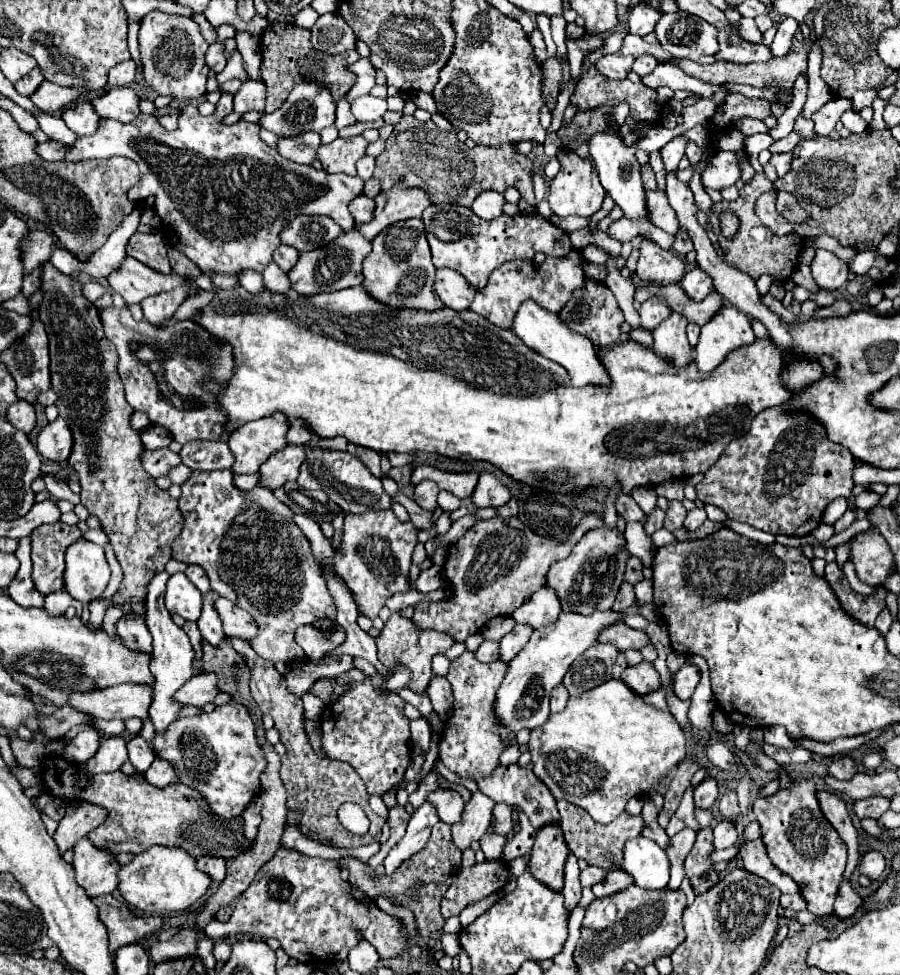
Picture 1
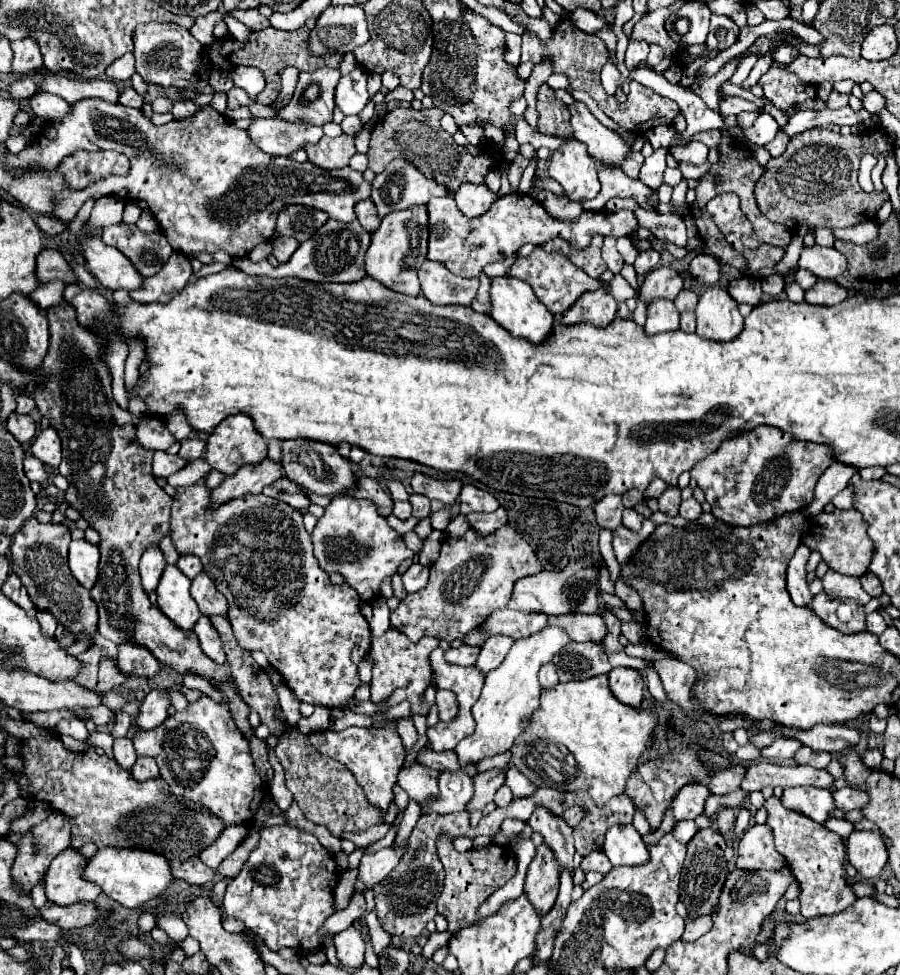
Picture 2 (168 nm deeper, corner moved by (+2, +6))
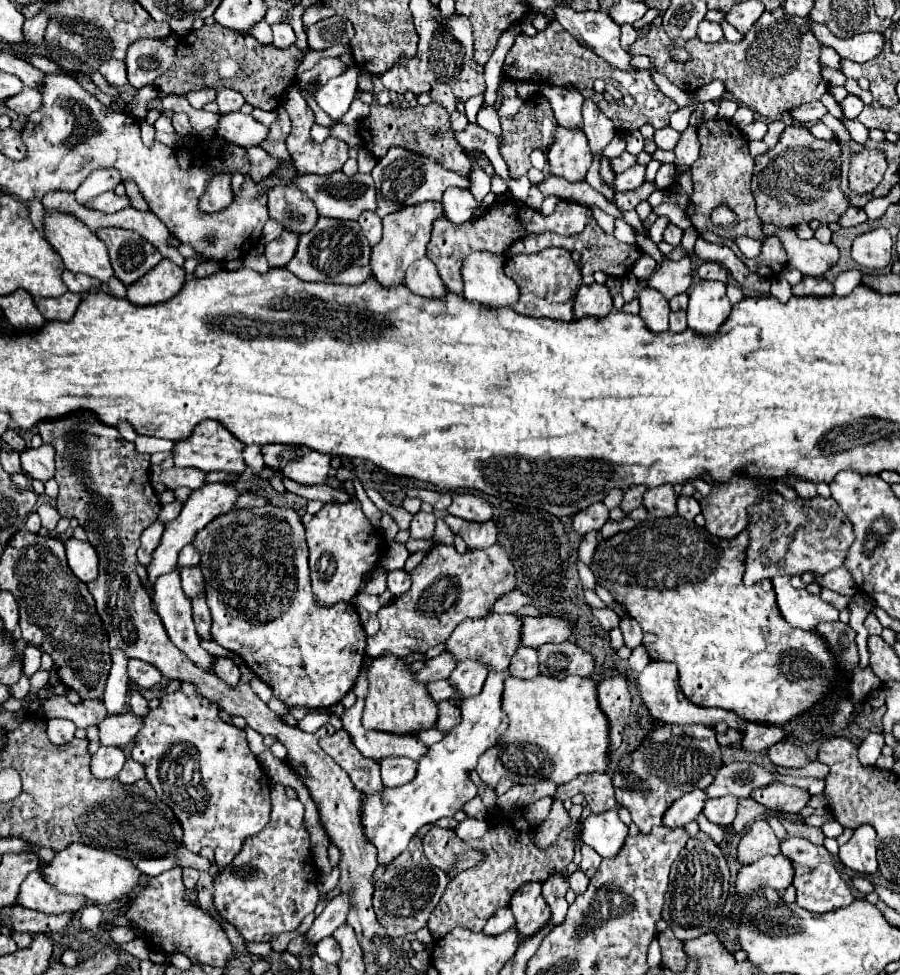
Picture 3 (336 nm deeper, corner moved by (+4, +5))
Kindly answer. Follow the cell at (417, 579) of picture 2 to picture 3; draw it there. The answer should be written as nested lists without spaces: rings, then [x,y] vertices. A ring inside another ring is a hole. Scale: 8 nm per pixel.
[[[396,569],[396,571],[390,571],[388,573],[388,591],[392,595],[402,595],[406,593],[408,589],[412,587],[412,579],[410,579],[410,573],[404,571],[404,569]]]

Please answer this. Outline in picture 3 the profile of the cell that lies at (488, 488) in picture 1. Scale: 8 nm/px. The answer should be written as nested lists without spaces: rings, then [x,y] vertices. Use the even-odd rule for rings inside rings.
[[[454,493],[452,505],[448,507],[450,515],[468,519],[468,521],[490,521],[492,519],[492,505],[474,493]]]

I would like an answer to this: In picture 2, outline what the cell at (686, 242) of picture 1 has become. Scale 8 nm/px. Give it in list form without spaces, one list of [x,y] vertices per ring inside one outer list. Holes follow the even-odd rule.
[[[636,208],[634,216],[642,228],[650,228],[654,238],[674,242],[676,246],[686,246],[686,226],[680,216],[674,214],[656,214],[654,210]]]

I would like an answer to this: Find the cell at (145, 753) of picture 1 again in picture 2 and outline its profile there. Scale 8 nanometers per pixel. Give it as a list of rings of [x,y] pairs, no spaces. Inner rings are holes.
[[[116,738],[112,744],[112,752],[114,752],[114,760],[118,762],[118,766],[126,768],[126,770],[130,770],[138,758],[134,752],[132,740],[128,740],[128,738]]]

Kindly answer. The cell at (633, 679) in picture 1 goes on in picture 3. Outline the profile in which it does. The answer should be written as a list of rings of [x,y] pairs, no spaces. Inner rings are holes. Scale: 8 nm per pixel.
[[[622,675],[604,679],[598,685],[598,697],[604,713],[608,713],[608,719],[612,719],[612,749],[616,749],[622,743],[622,731],[630,717],[632,695],[628,689],[628,679]]]

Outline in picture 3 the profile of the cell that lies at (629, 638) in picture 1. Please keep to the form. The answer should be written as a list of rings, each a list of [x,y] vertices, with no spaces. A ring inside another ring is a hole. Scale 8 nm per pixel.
[[[522,617],[522,645],[538,649],[544,643],[562,643],[572,637],[572,619],[566,617]]]

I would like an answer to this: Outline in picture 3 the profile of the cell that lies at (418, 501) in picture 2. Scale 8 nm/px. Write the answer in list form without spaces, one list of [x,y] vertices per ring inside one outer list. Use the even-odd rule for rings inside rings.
[[[418,511],[412,519],[412,525],[410,525],[412,539],[430,539],[434,535],[434,521],[436,521],[434,513]]]

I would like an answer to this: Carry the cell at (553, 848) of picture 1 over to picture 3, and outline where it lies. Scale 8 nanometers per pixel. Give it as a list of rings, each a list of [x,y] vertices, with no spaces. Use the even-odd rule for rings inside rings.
[[[532,881],[520,885],[510,899],[510,909],[516,919],[516,929],[522,937],[530,937],[550,921],[550,907],[542,897],[542,883]]]

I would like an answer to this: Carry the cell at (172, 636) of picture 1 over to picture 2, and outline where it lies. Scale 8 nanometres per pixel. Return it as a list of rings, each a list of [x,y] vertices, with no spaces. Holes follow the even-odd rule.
[[[158,546],[146,548],[140,560],[140,576],[142,576],[142,586],[146,592],[156,590],[164,568],[166,568],[166,560],[164,560],[162,550]]]

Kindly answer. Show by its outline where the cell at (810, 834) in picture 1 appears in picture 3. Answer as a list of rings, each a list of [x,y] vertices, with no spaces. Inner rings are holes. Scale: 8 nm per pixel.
[[[786,835],[786,839],[780,841],[780,849],[782,849],[782,855],[792,861],[792,867],[794,867],[794,887],[798,891],[796,895],[798,907],[812,913],[828,913],[832,909],[840,909],[854,901],[850,887],[838,875],[836,867],[832,865],[832,855],[824,845],[814,845],[806,837]]]

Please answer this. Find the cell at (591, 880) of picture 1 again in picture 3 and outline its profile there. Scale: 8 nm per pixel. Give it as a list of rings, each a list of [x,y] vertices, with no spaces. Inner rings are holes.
[[[588,845],[582,847],[582,863],[580,863],[580,869],[586,873],[586,877],[592,877],[596,873],[596,869],[600,867],[602,863],[602,857]]]

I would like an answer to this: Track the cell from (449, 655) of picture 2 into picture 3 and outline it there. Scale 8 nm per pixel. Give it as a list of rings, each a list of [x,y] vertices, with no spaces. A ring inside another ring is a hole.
[[[444,651],[438,657],[428,659],[426,665],[424,665],[424,669],[420,669],[416,673],[416,679],[418,681],[424,681],[424,683],[438,681],[438,679],[448,679],[448,675],[454,671],[454,667],[456,667],[454,655],[450,655],[450,653]]]

